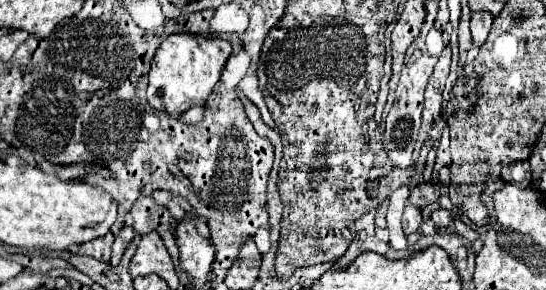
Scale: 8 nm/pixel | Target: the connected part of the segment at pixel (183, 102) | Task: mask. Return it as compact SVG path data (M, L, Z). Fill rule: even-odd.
M175 32L157 48L149 70L147 102L159 112L183 114L191 106L203 106L213 86L219 82L221 70L231 56L231 42L221 38L195 36L189 32Z

